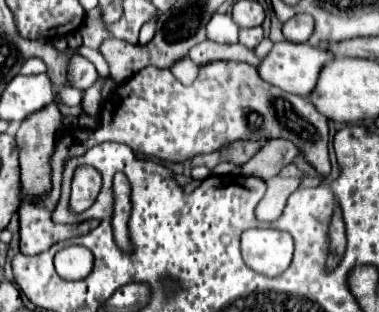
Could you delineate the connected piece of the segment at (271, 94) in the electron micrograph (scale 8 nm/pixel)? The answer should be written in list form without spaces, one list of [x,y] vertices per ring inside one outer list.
[[[216,60],[200,66],[198,78],[184,86],[170,70],[160,70],[156,66],[146,66],[128,82],[120,84],[112,100],[102,102],[100,118],[96,130],[68,128],[56,140],[56,154],[52,156],[52,180],[54,196],[38,200],[34,204],[22,202],[20,206],[20,252],[22,254],[40,254],[52,244],[66,240],[70,236],[86,234],[90,228],[96,228],[100,222],[80,222],[80,224],[58,224],[52,220],[52,212],[60,200],[60,182],[64,172],[64,162],[84,154],[90,146],[96,146],[104,140],[114,140],[130,146],[134,152],[172,160],[186,162],[200,154],[210,154],[234,140],[270,140],[286,138],[300,146],[302,154],[310,162],[322,162],[328,158],[328,118],[316,110],[316,106],[296,94],[284,92],[276,86],[264,82],[258,70],[246,62]]]

